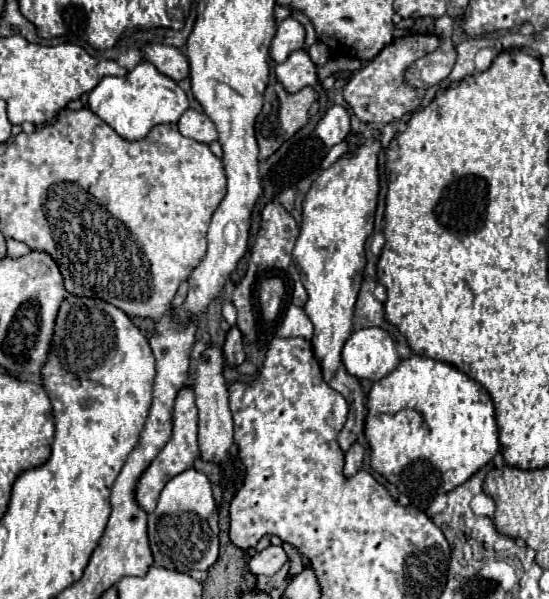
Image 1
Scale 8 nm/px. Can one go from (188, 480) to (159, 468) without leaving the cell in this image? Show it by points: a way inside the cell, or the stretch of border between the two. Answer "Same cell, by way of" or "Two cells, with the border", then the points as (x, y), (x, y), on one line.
Two cells, with the border (148, 515), (156, 509), (164, 486), (174, 476), (194, 467)

